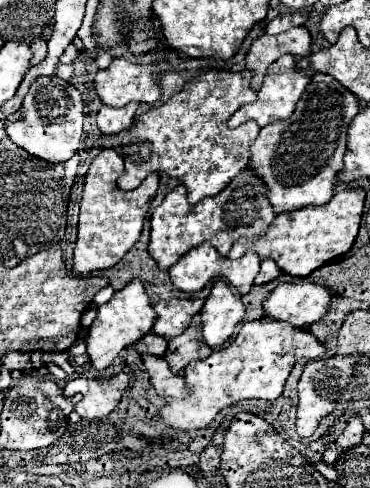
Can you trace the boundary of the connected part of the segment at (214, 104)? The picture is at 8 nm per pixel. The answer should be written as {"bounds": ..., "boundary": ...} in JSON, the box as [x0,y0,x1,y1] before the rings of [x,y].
{"bounds":[118,70,260,204],"boundary":[[[202,70],[166,104],[140,114],[122,136],[120,154],[126,170],[118,178],[118,186],[122,190],[134,190],[150,172],[162,170],[188,188],[190,204],[224,190],[248,164],[250,146],[260,132],[260,126],[254,120],[244,122],[240,128],[228,128],[226,124],[240,106],[256,100],[256,90],[250,88],[250,80],[250,70]]]}

